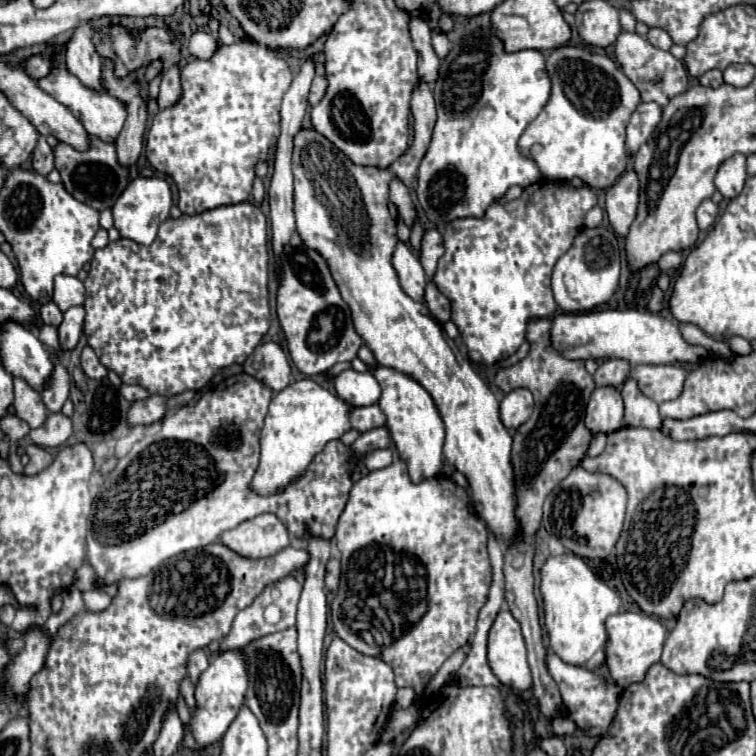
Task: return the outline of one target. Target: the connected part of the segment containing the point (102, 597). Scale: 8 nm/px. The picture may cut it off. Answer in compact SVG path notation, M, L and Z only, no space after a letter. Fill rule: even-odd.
M91 589L91 591L83 593L83 601L89 611L101 611L111 603L111 597L101 589Z

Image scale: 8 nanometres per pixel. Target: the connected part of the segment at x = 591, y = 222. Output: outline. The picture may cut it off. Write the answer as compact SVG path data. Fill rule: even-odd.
M593 207L587 215L585 215L585 227L599 227L603 221L603 209L601 207Z

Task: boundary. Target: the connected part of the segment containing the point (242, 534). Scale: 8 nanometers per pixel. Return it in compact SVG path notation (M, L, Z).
M263 513L225 531L221 543L241 557L261 559L285 549L289 545L289 533L273 513Z

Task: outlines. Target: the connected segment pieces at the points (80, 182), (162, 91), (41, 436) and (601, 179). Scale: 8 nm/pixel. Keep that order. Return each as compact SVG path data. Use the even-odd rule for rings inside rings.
M91 137L89 151L77 151L71 145L59 143L55 147L55 169L61 173L61 181L73 197L97 211L113 207L115 199L123 193L123 189L129 183L129 177L127 177L129 171L117 163L115 147L111 143L99 141L97 137Z
M121 23L105 25L105 27L101 27L101 29L97 29L93 33L95 49L103 59L113 63L115 77L119 77L119 75L127 77L127 75L139 71L141 67L151 65L157 59L163 61L163 67L161 67L161 73L159 73L161 75L161 87L159 87L159 97L157 97L159 109L173 107L175 103L179 103L179 95L183 93L181 79L179 79L179 61L181 61L183 39L185 39L183 33L177 33L177 31L171 31L171 29L165 29L165 27L145 27L135 35L131 29L127 29ZM101 41L103 41L103 45L101 45ZM105 43L107 43L107 49L109 49L107 53L101 51L101 49L105 49Z
M51 413L43 427L31 431L31 441L41 447L61 447L73 435L71 419L63 413Z
M575 45L549 51L547 73L553 83L551 99L521 135L521 151L535 159L547 181L579 177L593 189L611 187L627 165L625 127L641 103L637 87L613 59Z

